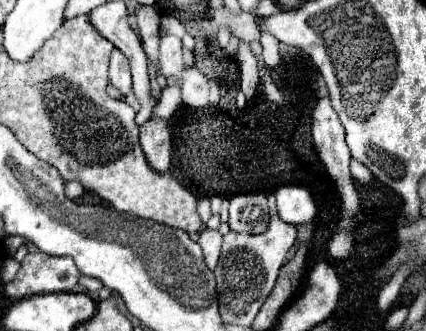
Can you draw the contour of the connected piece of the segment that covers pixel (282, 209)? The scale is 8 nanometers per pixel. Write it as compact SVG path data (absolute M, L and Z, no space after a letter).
M282 186L274 192L278 214L284 222L300 226L316 216L316 204L310 188L306 186Z

